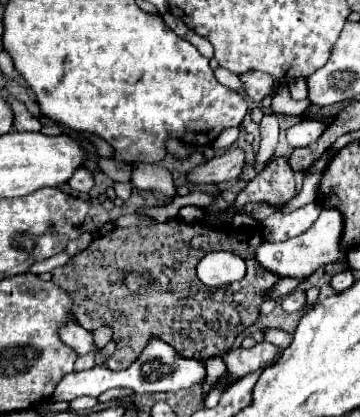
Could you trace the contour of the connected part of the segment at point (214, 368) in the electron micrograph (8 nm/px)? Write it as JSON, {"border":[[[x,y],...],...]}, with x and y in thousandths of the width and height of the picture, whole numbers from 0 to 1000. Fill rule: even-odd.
{"border":[[[611,854],[572,859],[572,863],[567,863],[567,873],[572,873],[572,887],[578,887],[583,916],[589,916],[589,906],[606,906],[606,902],[611,902],[611,897],[622,897],[622,887],[628,887],[628,878],[622,878],[622,868],[617,868],[617,859],[611,859]]]}

